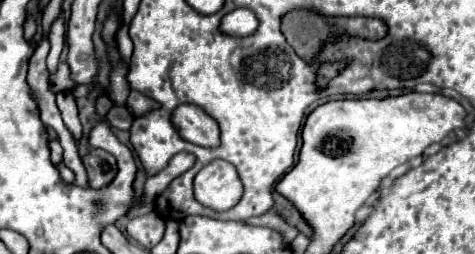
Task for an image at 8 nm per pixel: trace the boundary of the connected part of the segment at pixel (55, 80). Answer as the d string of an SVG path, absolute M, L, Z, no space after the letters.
M60 61L60 65L58 65L58 71L54 73L54 75L50 75L50 89L54 91L54 93L60 93L60 91L70 91L70 89L74 89L76 85L72 85L74 83L70 79L70 69L66 61Z

